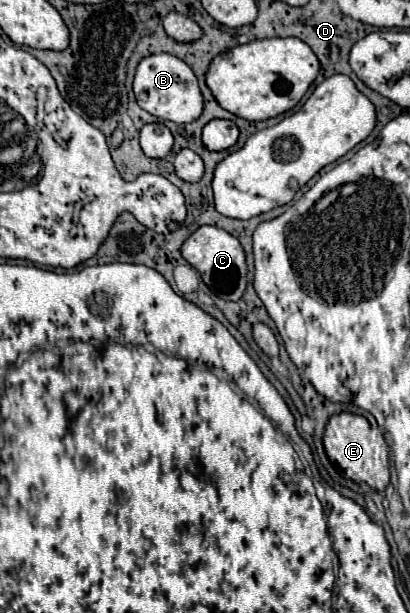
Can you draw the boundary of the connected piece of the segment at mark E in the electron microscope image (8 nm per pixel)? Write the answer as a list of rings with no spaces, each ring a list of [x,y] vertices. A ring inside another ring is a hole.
[[[350,412],[334,414],[326,424],[324,448],[332,464],[336,464],[342,474],[354,482],[366,482],[370,488],[384,492],[390,480],[390,464],[388,464],[388,446],[380,430],[374,430],[364,416],[356,416]]]

